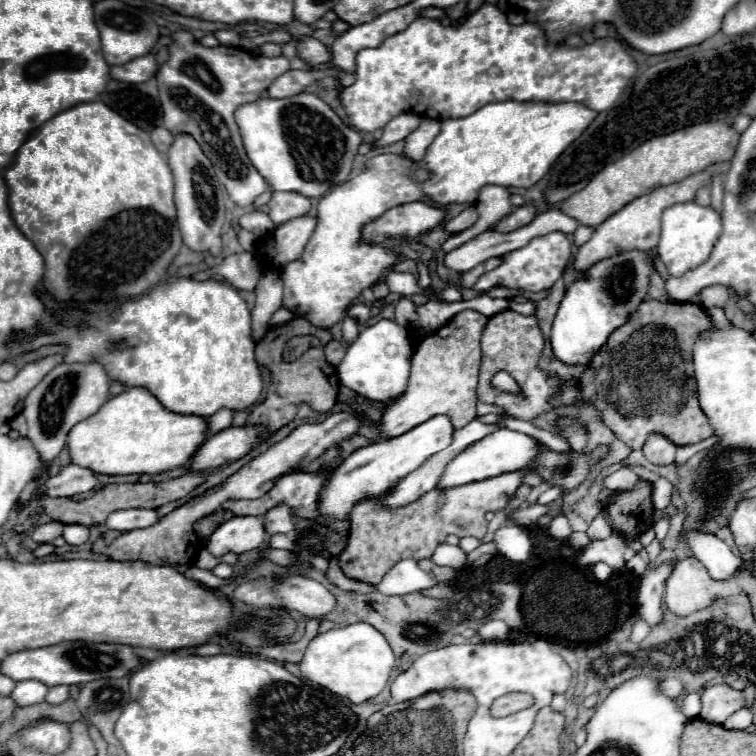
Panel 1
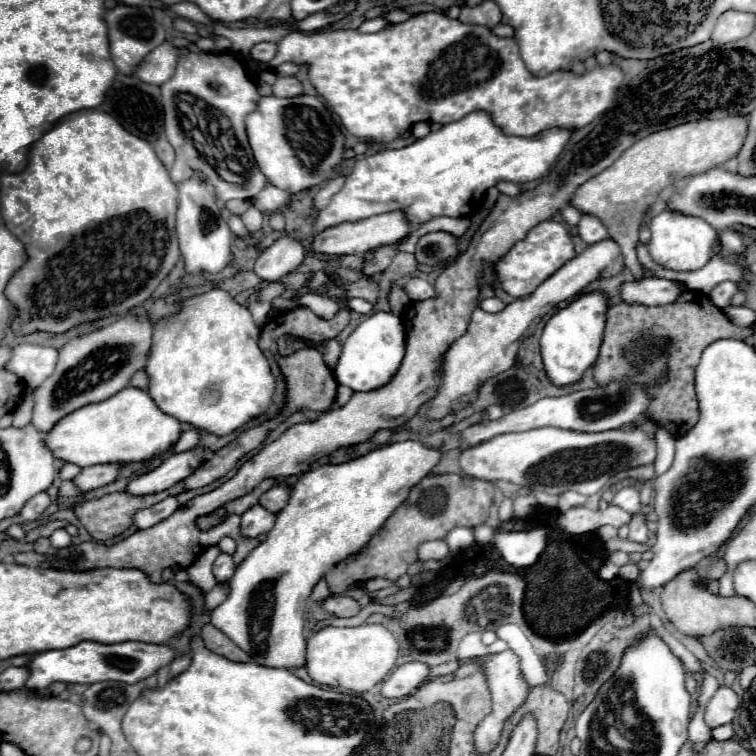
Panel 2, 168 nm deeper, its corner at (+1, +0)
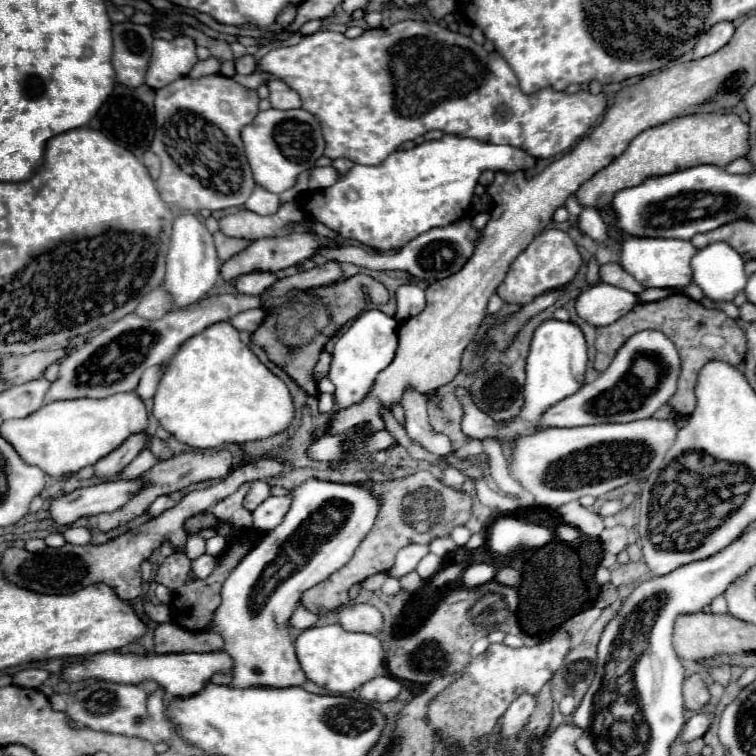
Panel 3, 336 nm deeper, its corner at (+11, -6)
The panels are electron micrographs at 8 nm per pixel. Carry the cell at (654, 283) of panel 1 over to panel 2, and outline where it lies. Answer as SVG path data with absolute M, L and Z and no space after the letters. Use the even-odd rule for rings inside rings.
M726 116L720 120L698 120L654 132L630 146L610 168L582 184L578 192L574 192L570 204L580 214L600 218L612 238L622 246L624 264L630 268L636 280L644 280L644 268L636 256L636 246L640 242L638 230L644 222L644 210L650 208L658 194L674 182L686 176L708 172L710 168L722 166L726 160L734 158L744 144L746 128L748 122L744 116Z

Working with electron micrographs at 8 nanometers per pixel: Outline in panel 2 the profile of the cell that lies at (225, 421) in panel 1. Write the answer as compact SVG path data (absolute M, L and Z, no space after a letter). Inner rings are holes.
M188 428L182 436L180 436L180 440L176 442L176 446L174 446L174 452L184 452L184 450L192 450L192 448L196 448L198 446L198 442L200 442L200 430L198 428Z

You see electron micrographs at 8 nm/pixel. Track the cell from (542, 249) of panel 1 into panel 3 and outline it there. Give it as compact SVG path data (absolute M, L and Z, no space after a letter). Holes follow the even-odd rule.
M544 230L512 262L504 282L498 286L498 296L504 302L524 306L524 304L532 302L540 294L566 288L576 278L580 266L582 266L582 256L580 256L576 244L572 242L572 238L566 232L562 232L562 230Z

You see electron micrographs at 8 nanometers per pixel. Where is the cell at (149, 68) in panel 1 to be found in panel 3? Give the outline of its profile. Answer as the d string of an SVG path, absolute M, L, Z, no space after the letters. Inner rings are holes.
M174 36L172 40L154 40L154 52L150 58L146 84L154 90L168 86L176 78L188 76L192 66L198 62L196 44L188 36Z

